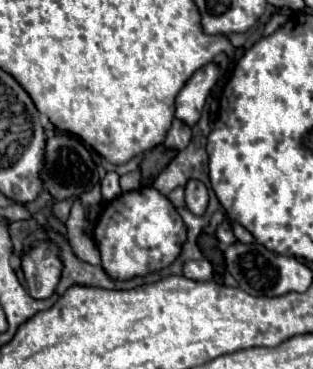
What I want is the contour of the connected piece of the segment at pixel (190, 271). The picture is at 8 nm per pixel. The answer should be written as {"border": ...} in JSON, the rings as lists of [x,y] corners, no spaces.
{"border":[[[207,259],[187,261],[183,265],[183,275],[193,279],[193,281],[209,281],[211,275],[213,275],[213,269],[211,269],[211,263]]]}

